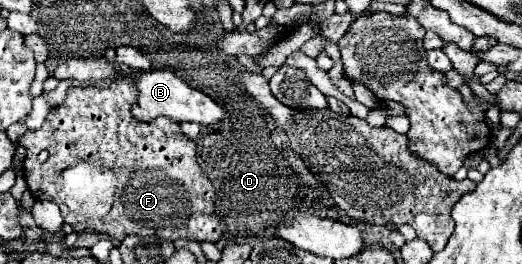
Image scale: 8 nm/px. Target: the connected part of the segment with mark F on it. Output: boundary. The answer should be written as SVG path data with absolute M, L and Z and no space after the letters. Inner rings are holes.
M119 76L105 88L97 88L95 84L69 88L63 104L51 108L43 126L39 130L27 130L19 138L19 144L27 148L23 174L33 198L53 200L61 208L63 220L75 232L95 230L105 232L115 240L137 234L143 238L157 236L169 240L187 238L217 242L221 238L221 226L215 218L215 190L197 162L195 142L189 140L173 120L155 118L151 122L141 122L133 118L131 106L135 104L135 98L137 86L131 76ZM41 150L49 152L45 162L37 160Z

